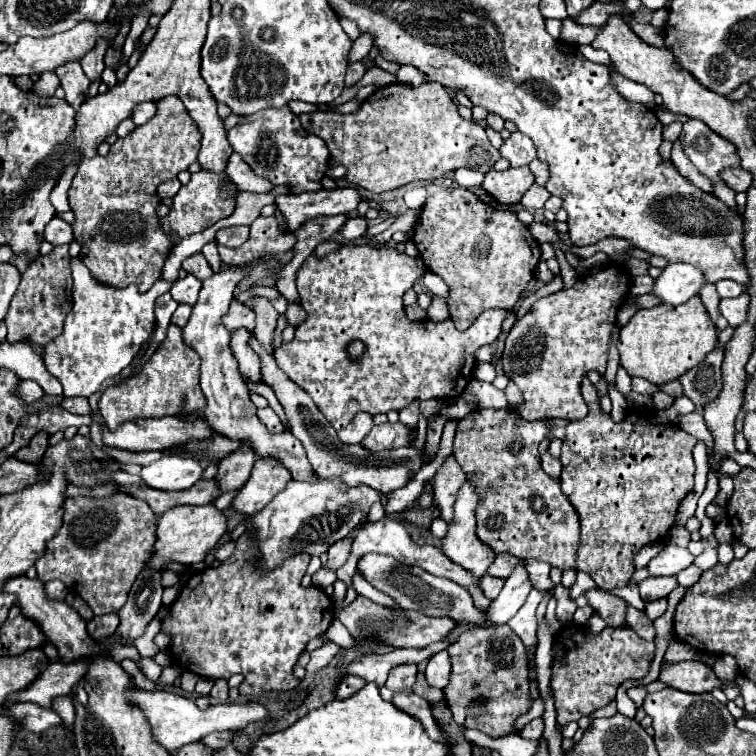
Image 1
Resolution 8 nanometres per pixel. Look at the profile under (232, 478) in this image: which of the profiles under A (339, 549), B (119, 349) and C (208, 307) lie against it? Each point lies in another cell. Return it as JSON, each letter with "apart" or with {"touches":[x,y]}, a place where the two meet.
{"A":"apart","B":"apart","C":{"touches":[251,446]}}

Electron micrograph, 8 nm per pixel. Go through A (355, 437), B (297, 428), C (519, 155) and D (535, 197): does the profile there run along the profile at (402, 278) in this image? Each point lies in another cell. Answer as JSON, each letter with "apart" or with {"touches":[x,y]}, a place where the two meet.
{"A":{"touches":[354,416]},"B":{"touches":[305,392]},"C":"apart","D":"apart"}

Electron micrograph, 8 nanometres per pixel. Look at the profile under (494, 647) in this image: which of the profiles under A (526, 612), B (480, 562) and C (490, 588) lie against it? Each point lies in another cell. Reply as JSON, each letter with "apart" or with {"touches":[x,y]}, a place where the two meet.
{"A":{"touches":[519,638]},"B":"apart","C":"apart"}

